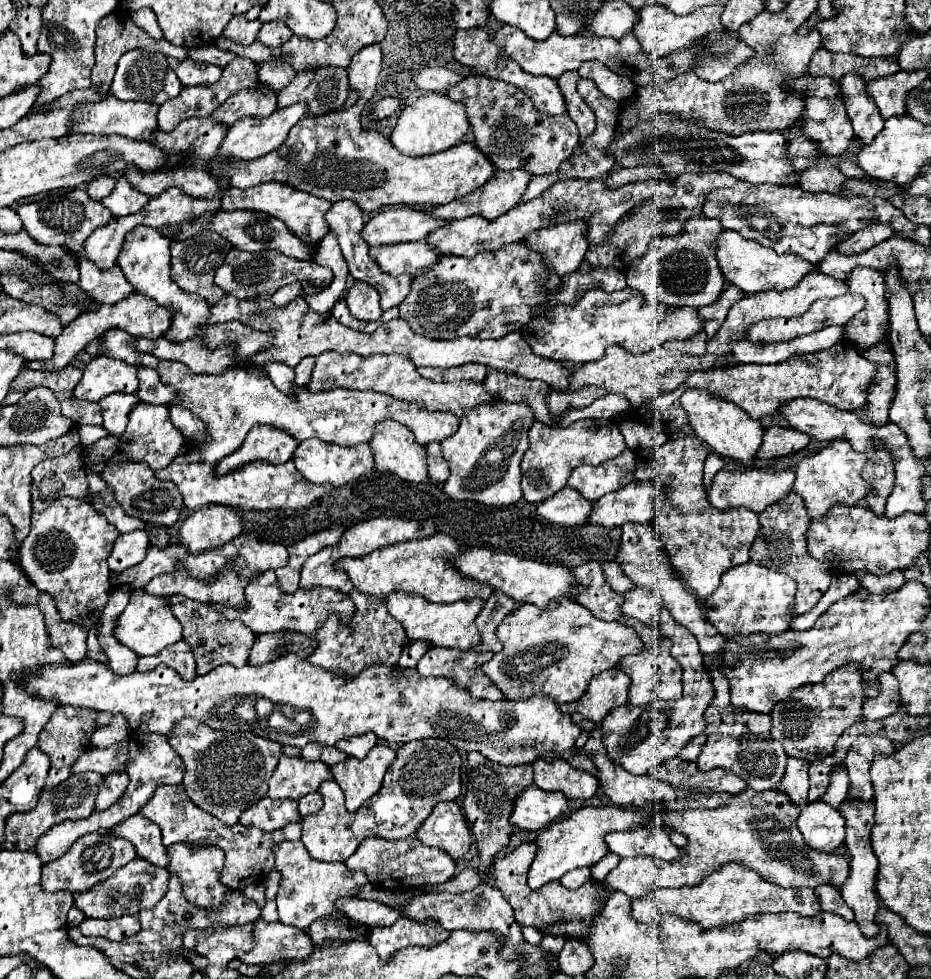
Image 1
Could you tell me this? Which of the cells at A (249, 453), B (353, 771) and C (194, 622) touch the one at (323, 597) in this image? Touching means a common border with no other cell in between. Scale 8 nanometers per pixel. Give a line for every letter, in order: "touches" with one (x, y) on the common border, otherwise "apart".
A: apart
B: apart
C: touches (233, 619)

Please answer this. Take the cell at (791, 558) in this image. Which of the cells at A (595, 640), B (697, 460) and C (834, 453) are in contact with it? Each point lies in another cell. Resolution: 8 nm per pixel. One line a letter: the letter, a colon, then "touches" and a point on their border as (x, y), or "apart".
A: apart
B: touches (754, 538)
C: touches (803, 502)

